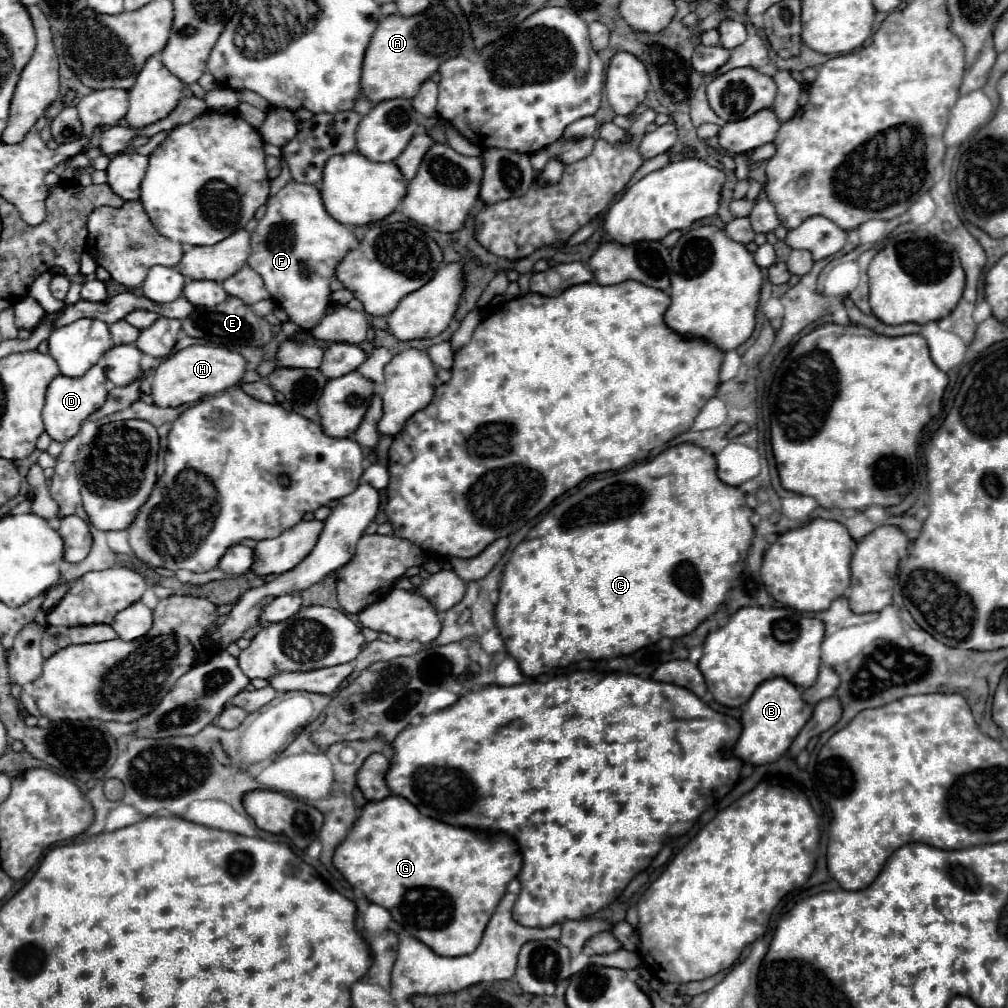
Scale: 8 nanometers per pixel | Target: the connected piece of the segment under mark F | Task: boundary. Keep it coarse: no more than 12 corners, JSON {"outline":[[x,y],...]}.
{"outline":[[318,187],[268,199],[248,265],[312,333],[358,247]]}

